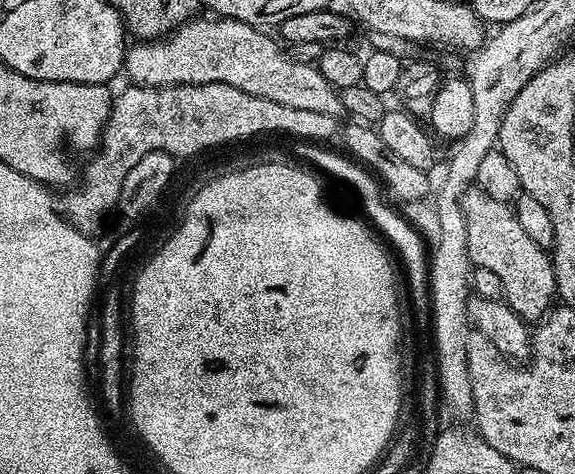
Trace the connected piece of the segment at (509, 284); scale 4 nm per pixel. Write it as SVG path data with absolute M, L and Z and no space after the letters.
M478 186L463 195L463 213L467 223L467 249L475 268L484 268L501 278L503 300L521 319L538 322L551 311L557 300L555 266L548 249L525 235L517 222L515 209L505 202L489 198Z

